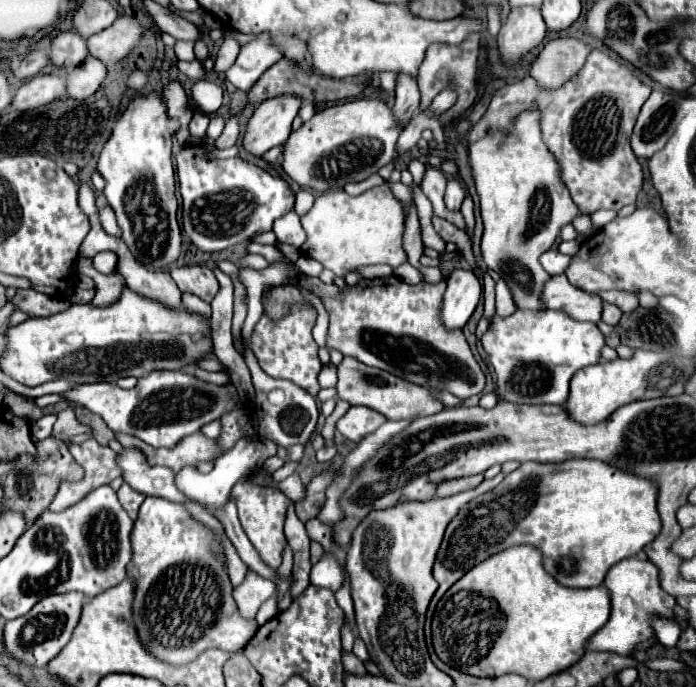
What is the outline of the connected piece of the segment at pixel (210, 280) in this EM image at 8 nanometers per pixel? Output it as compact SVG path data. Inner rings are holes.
M186 265L170 271L182 293L192 293L204 301L212 301L218 293L218 281L210 267L202 265Z

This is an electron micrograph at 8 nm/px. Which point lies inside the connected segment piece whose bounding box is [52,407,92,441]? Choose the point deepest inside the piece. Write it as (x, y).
(66, 426)

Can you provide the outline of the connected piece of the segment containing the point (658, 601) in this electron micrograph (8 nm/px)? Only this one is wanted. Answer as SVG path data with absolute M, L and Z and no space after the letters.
M636 557L624 559L616 563L606 579L604 585L608 587L612 595L612 615L608 623L592 637L592 643L588 643L588 649L592 651L610 651L620 653L620 655L630 656L632 649L640 643L646 641L648 637L654 635L650 627L650 615L662 615L662 617L672 617L672 607L674 607L674 597L670 597L666 591L660 587L660 571L652 561L640 561Z

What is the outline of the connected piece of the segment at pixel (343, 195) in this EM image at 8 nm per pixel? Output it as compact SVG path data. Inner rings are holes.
M388 185L372 187L358 197L348 195L344 189L324 191L316 197L312 209L300 219L308 237L300 251L320 261L338 277L344 277L362 265L386 263L400 267L408 261L402 249L402 229L398 227L404 223L404 213L400 211L400 201L390 193Z

